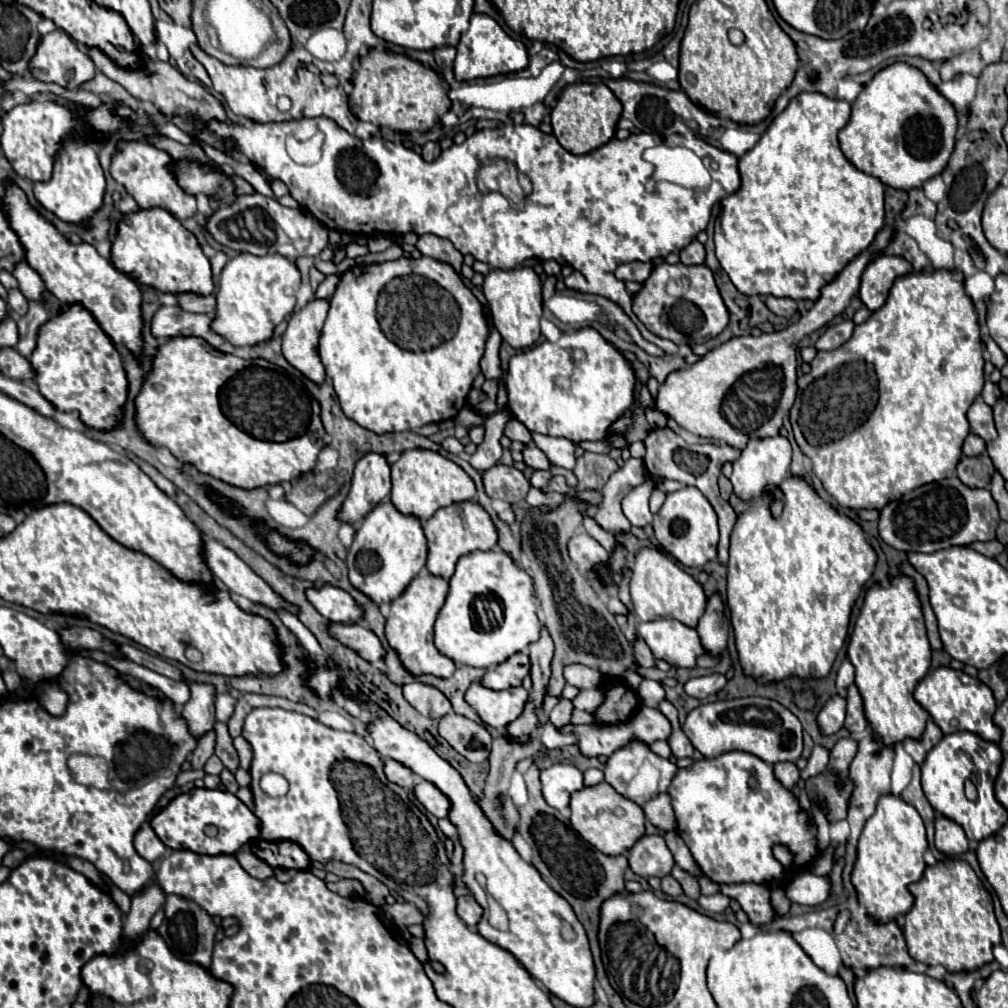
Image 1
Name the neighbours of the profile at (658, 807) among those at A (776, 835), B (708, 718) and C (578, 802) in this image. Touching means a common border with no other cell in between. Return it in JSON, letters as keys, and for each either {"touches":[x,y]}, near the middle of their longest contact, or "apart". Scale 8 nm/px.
{"A":{"touches":[673,809]},"B":"apart","C":{"touches":[644,813]}}

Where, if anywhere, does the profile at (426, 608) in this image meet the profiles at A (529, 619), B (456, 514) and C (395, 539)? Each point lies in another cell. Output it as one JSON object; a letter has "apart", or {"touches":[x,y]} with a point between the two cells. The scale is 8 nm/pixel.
{"A":{"touches":[433,629]},"B":{"touches":[436,575]},"C":{"touches":[407,586]}}

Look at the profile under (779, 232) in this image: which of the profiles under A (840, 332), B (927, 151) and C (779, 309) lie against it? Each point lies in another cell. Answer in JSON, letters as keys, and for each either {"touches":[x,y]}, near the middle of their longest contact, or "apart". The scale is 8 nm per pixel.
{"A":"apart","B":{"touches":[848,159]},"C":{"touches":[781,296]}}

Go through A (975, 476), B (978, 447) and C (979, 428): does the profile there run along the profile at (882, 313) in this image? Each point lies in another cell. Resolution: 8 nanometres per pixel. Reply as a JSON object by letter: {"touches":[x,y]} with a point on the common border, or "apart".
{"A":{"touches":[957,464]},"B":{"touches":[963,443]},"C":{"touches":[967,412]}}

